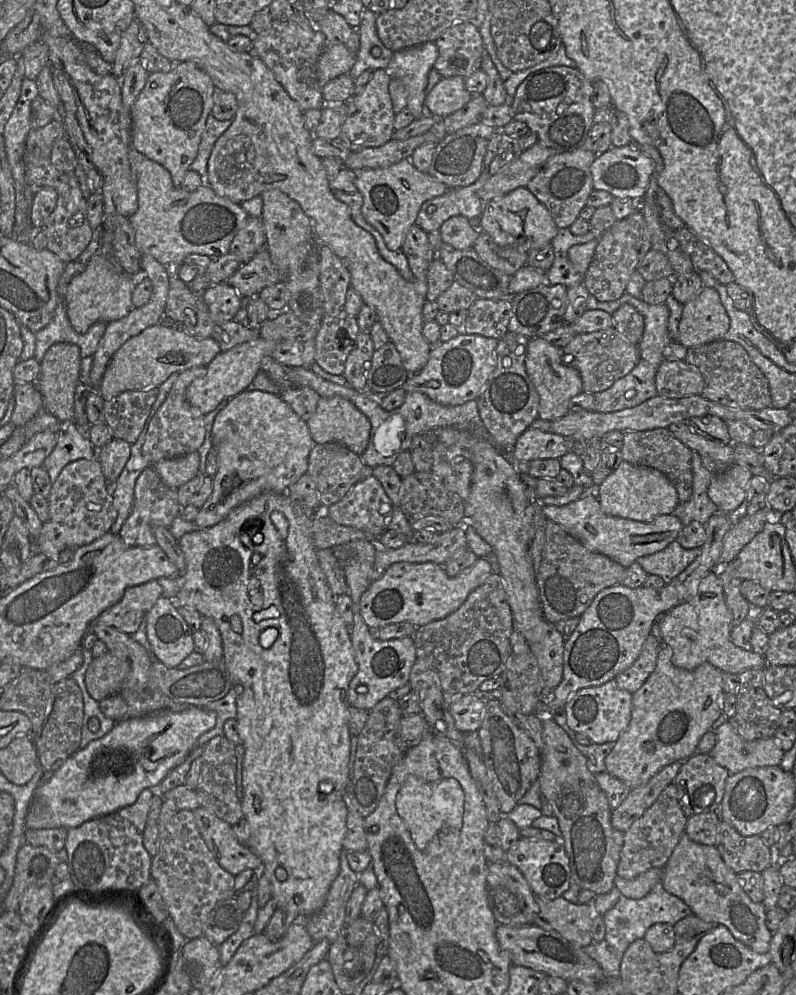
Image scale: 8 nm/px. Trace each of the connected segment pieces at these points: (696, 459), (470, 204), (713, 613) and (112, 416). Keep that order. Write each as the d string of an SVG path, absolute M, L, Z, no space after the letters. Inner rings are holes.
M692 451L691 464L693 472L692 494L686 502L679 503L671 515L676 516L683 526L692 521L705 525L710 517L719 511L707 494L713 474L703 466L700 455L695 451Z
M483 167L479 178L471 185L455 189L449 189L445 194L432 198L423 203L415 225L426 233L440 230L442 224L453 216L464 216L470 221L479 220L485 205L478 191L490 179L489 167ZM432 205L436 207L433 214L427 213L427 208Z
M710 571L700 580L695 595L670 609L660 621L662 644L671 647L673 665L693 670L703 663L710 663L723 673L736 675L748 669L765 669L768 664L764 656L739 648L731 642L731 620L722 582L715 572Z
M158 387L128 390L104 401L105 421L113 437L129 444L137 441L153 404L159 394Z

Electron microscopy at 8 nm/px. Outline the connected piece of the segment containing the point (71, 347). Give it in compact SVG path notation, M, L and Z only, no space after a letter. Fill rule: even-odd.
M58 342L45 353L40 363L37 386L42 394L44 409L61 422L74 422L74 399L79 384L80 348L71 343Z

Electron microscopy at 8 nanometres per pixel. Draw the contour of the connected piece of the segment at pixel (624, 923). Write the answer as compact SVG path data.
M658 882L641 899L627 898L621 894L615 906L603 915L604 938L600 942L592 942L582 949L600 965L604 978L618 978L623 954L632 942L643 938L647 930L656 923L666 923L673 926L691 914L691 909L687 904L680 898L668 893L662 883Z

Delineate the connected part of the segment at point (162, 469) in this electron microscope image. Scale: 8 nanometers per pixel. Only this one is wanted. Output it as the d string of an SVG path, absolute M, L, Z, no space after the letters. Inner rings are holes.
M199 452L163 459L152 464L152 467L168 487L178 489L199 473Z

